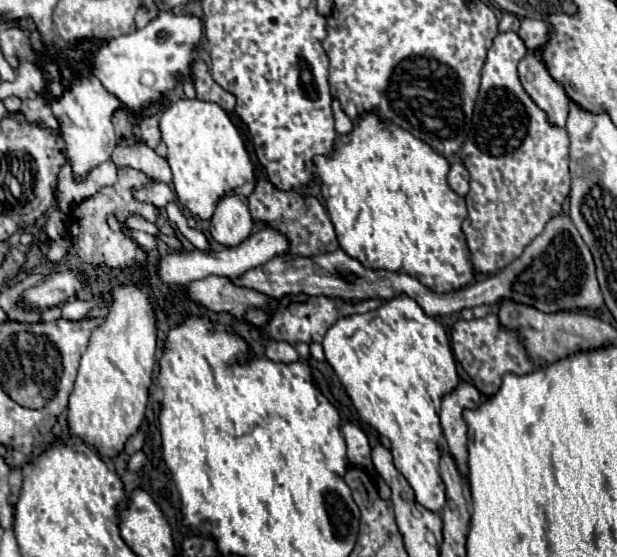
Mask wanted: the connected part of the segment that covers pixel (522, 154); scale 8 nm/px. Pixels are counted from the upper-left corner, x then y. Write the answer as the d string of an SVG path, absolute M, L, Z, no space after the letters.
M504 32L494 38L482 66L482 84L474 106L472 128L460 150L462 164L470 174L470 192L466 194L468 218L462 224L466 244L470 250L470 262L474 272L480 276L496 274L514 262L524 248L542 234L550 218L564 210L564 202L570 192L570 174L568 174L568 134L564 128L554 126L546 112L542 112L534 100L526 94L518 80L518 60L526 54L526 46L518 40L516 32Z

